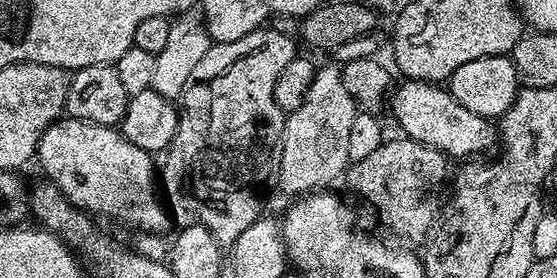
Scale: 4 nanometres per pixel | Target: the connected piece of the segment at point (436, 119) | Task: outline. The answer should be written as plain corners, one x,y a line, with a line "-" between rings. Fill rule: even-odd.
404,79
399,89
396,87
389,96
389,108
399,123
404,137
416,140
425,146
444,152
449,158
479,158
482,152
500,143
496,125
488,117
473,114
473,110
465,110
457,98
446,87
438,83
427,84
423,80

